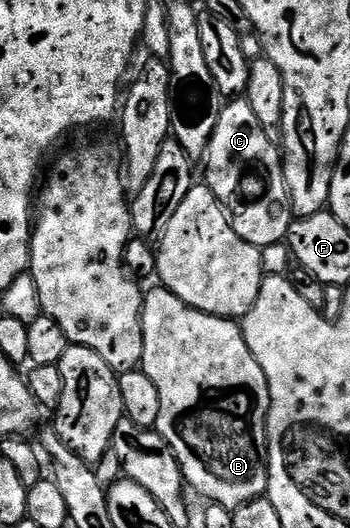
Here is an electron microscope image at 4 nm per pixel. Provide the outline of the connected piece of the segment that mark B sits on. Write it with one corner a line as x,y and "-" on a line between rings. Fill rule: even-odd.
158,288
159,290
147,290
143,300
143,360
141,369
147,373
149,380
157,387
161,399
161,413
157,415
158,430
164,440
169,444
173,456
177,456
179,467
183,473
183,481
191,486
203,498
208,498
208,503
225,506
234,512
239,506
247,506
253,500
264,497
267,492
267,413
271,397
269,396
269,384
265,380
265,372
261,372
261,364
249,352
249,344
245,344
242,325
230,318
218,318
212,314
206,314
200,310
184,304
171,290

